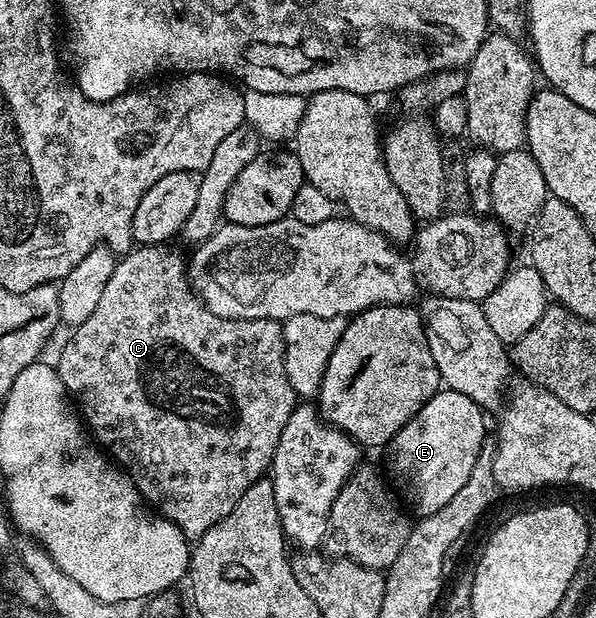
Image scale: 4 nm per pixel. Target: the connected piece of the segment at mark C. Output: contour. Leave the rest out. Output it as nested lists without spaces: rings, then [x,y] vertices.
[[[137,246],[114,263],[111,278],[107,278],[107,286],[103,286],[103,294],[95,305],[95,314],[91,314],[87,322],[76,328],[72,333],[73,337],[66,342],[61,357],[55,360],[55,367],[65,391],[79,409],[92,439],[128,472],[133,484],[141,491],[141,499],[146,505],[175,526],[179,526],[179,530],[187,538],[199,538],[207,534],[211,526],[227,518],[227,514],[235,510],[235,502],[243,498],[247,486],[262,479],[270,471],[273,455],[279,446],[279,434],[283,434],[287,418],[291,418],[299,403],[295,390],[291,390],[291,382],[287,382],[287,366],[283,366],[285,347],[281,326],[282,321],[279,320],[228,320],[211,314],[211,310],[205,308],[190,285],[184,255],[181,257],[179,253],[172,252],[169,246]]]

